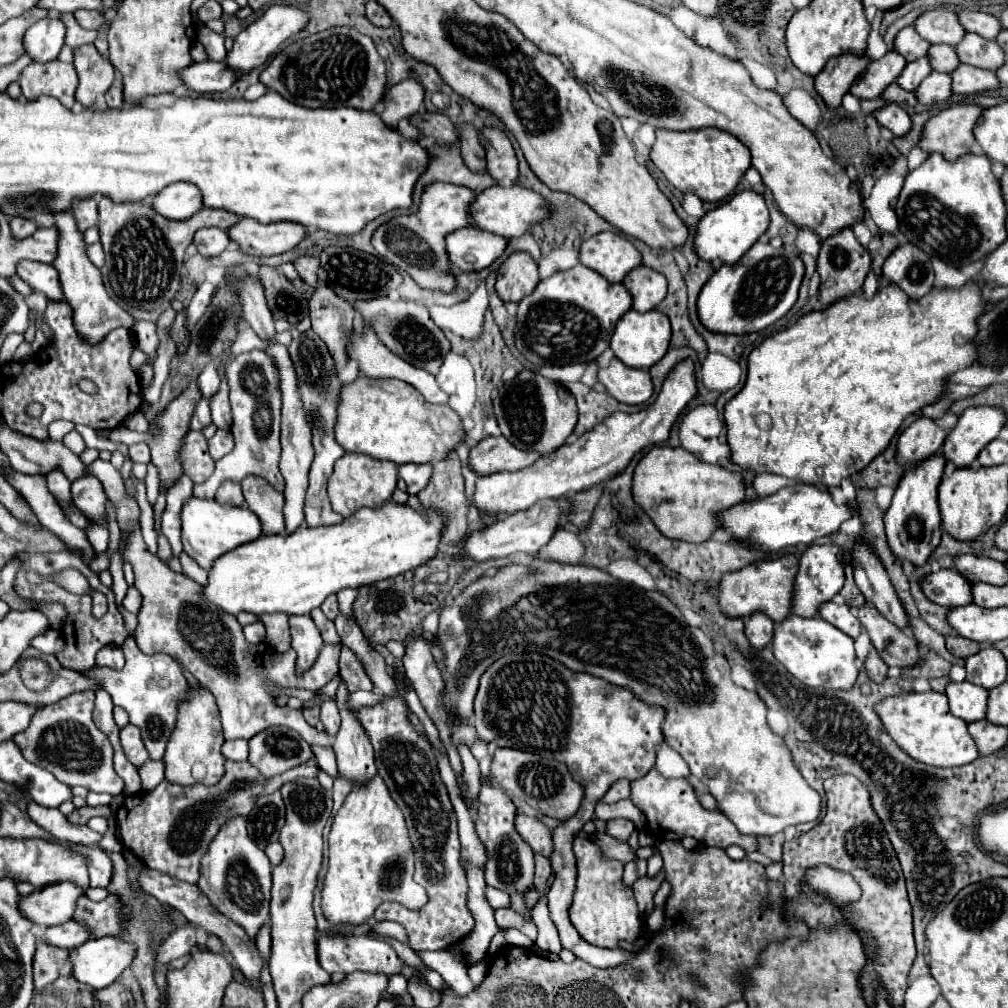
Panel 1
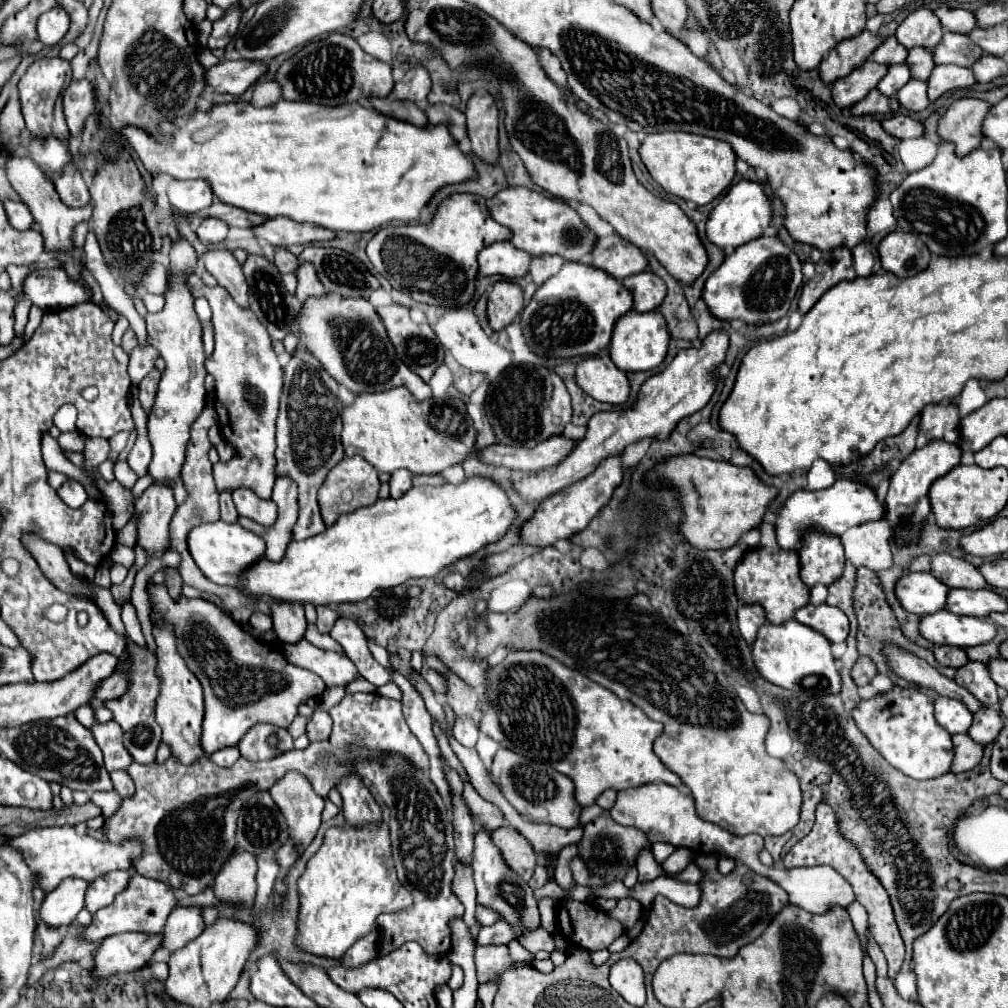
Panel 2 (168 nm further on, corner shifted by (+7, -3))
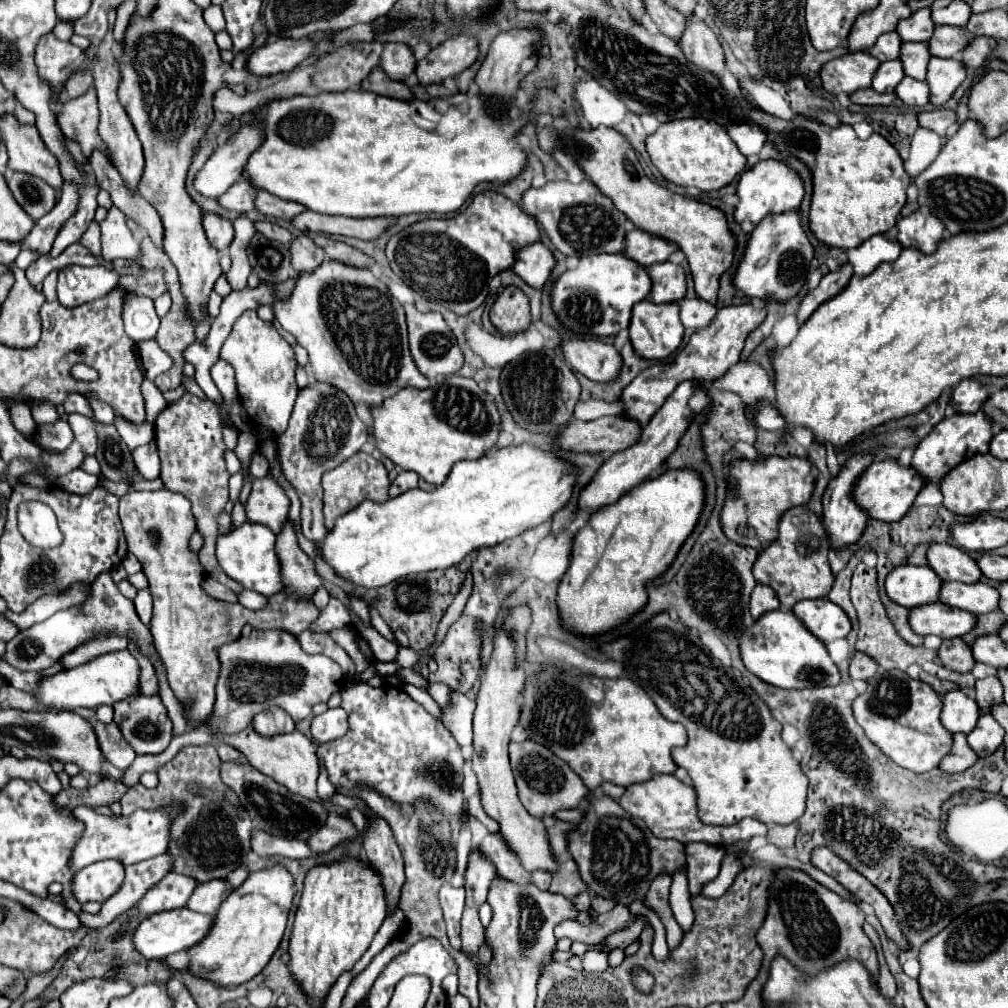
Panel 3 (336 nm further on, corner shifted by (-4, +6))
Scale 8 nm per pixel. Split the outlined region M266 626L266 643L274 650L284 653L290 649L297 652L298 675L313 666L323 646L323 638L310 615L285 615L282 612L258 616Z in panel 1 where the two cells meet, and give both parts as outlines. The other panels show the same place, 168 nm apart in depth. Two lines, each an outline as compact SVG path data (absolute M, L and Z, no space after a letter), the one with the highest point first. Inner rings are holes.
M282 612L258 616L259 621L266 626L266 643L274 650L284 653L291 647L289 616Z
M310 615L289 616L289 626L291 647L297 652L296 672L302 675L317 661L324 641Z

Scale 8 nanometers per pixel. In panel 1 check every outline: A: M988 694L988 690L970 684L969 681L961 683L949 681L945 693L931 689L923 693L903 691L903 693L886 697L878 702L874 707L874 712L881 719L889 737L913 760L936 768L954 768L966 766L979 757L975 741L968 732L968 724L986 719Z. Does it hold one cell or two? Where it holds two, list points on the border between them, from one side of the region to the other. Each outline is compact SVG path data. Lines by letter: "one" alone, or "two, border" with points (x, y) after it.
A: two, border (945, 692), (948, 710), (956, 717), (960, 717), (967, 725)

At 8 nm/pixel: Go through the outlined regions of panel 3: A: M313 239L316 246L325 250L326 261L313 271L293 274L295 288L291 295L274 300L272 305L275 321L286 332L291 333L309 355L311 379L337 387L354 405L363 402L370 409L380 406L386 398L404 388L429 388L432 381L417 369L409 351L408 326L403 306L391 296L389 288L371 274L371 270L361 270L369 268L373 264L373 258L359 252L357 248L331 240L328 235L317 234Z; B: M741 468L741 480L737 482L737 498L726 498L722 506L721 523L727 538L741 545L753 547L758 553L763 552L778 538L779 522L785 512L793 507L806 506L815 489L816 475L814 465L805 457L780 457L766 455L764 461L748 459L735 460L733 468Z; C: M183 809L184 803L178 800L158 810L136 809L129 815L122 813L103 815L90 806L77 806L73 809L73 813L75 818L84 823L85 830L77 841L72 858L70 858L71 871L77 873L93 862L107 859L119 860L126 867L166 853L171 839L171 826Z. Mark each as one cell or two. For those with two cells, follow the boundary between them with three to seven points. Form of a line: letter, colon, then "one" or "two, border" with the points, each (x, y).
A: two, border (326, 259), (337, 259), (360, 268)
B: one
C: one

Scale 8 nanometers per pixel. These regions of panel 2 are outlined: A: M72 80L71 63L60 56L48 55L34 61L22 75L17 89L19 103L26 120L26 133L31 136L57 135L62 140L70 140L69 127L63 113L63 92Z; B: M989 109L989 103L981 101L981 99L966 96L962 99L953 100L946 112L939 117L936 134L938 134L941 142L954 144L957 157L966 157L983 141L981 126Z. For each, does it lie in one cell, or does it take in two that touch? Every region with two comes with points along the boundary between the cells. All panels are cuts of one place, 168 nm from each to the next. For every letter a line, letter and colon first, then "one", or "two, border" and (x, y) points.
A: one
B: one

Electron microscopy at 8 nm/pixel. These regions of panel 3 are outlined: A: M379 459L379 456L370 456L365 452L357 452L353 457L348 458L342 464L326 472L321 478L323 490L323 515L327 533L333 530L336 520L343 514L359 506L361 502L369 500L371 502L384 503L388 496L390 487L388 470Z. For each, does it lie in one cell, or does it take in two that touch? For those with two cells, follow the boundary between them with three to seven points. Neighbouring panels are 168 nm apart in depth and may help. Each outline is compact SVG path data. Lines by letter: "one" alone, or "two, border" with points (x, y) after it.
A: one

